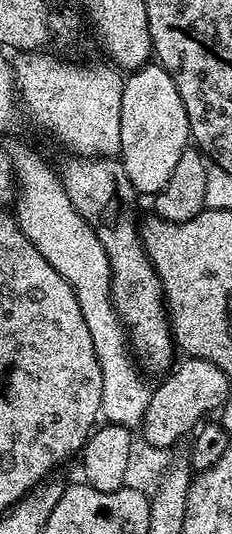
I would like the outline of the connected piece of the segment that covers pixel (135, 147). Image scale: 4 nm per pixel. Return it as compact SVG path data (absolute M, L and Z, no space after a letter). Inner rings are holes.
M150 63L142 69L134 69L124 82L123 107L119 107L119 160L138 194L152 195L167 187L167 179L171 179L171 171L175 171L179 155L183 155L190 144L187 111L171 75L167 75L161 65Z

